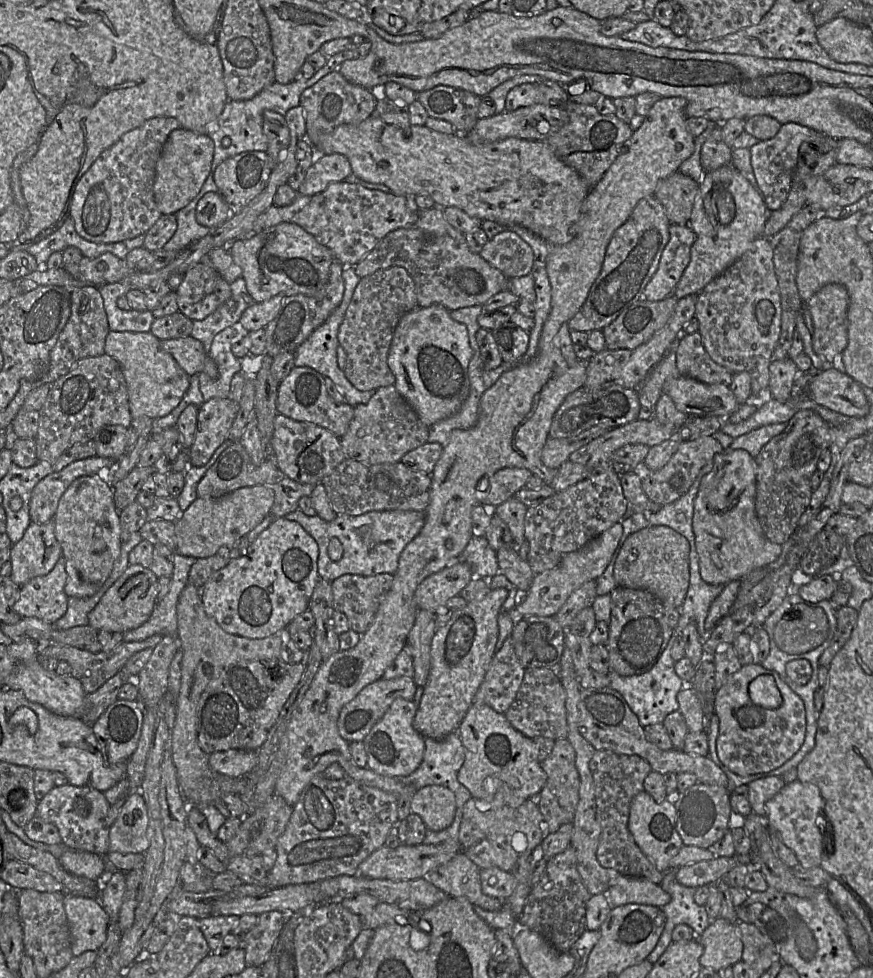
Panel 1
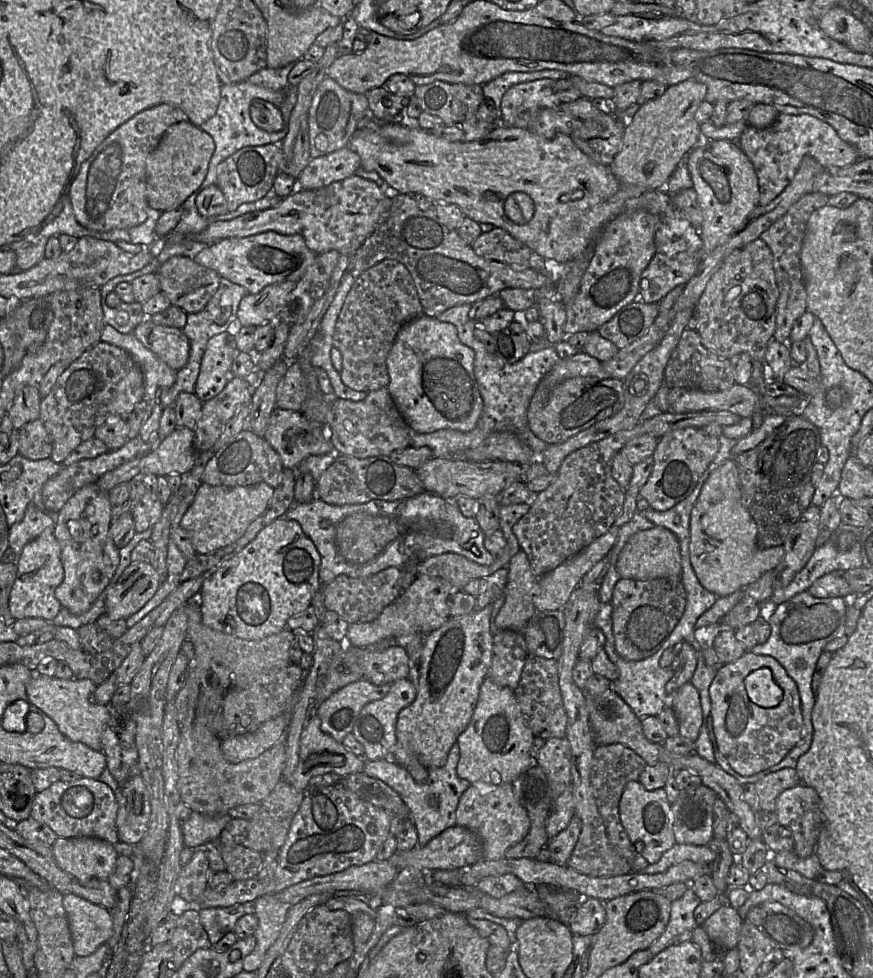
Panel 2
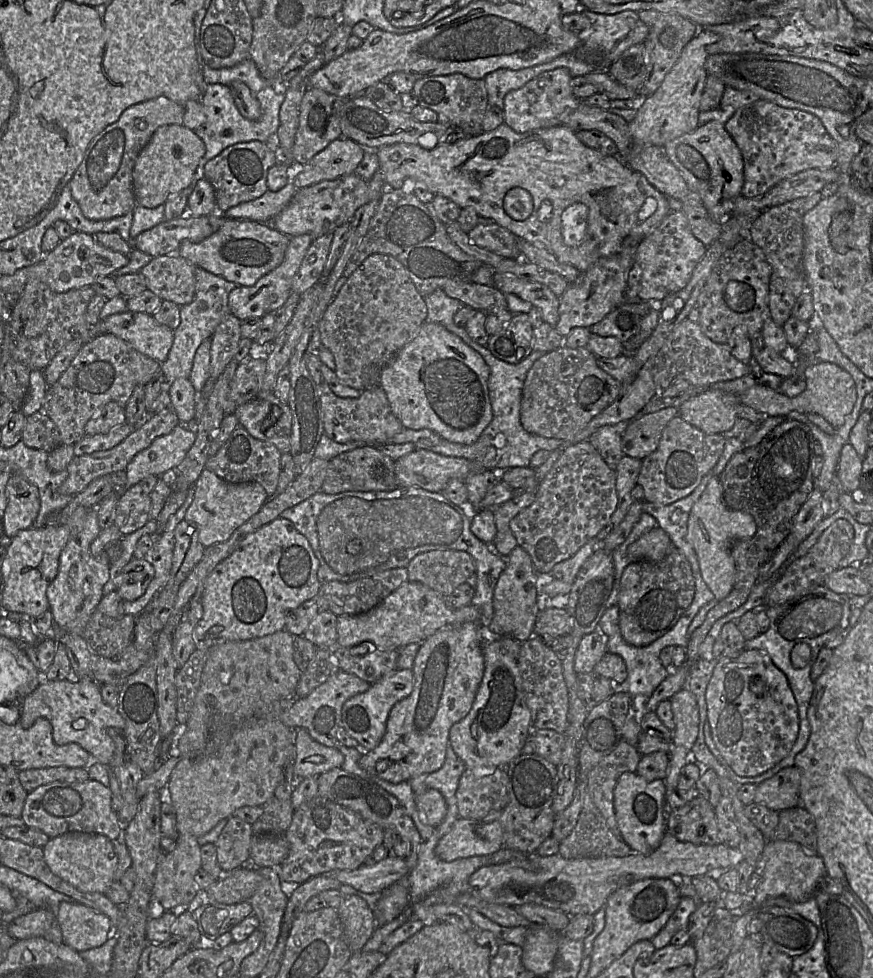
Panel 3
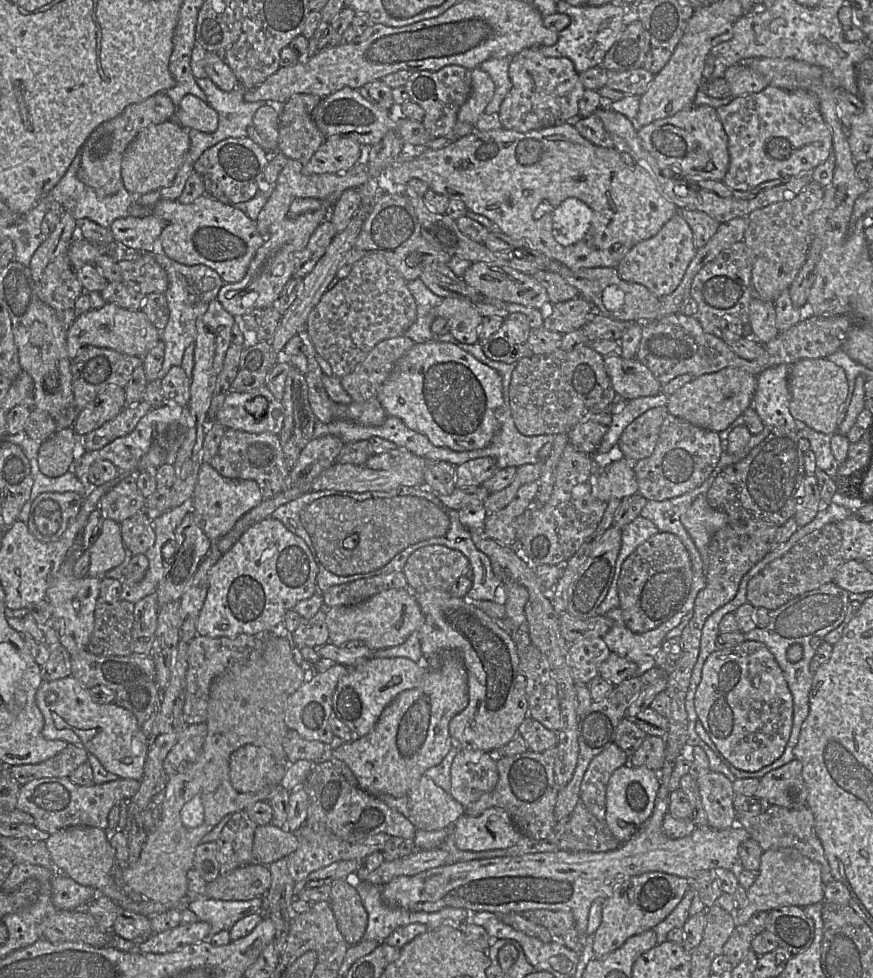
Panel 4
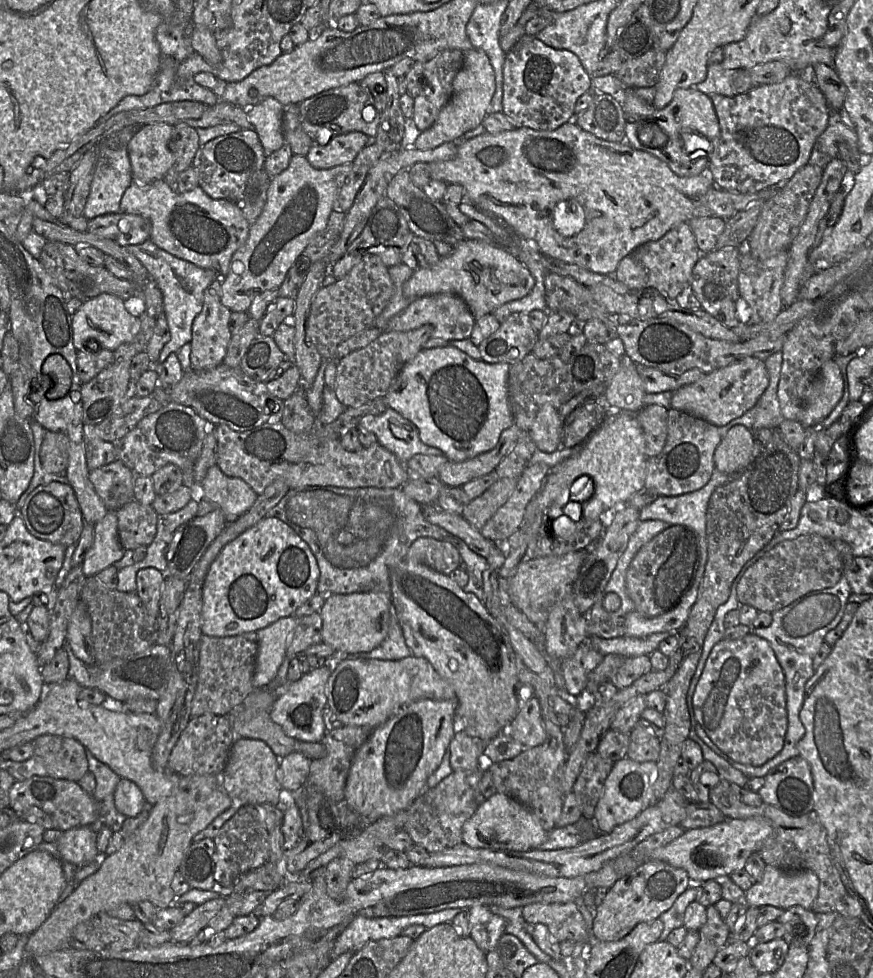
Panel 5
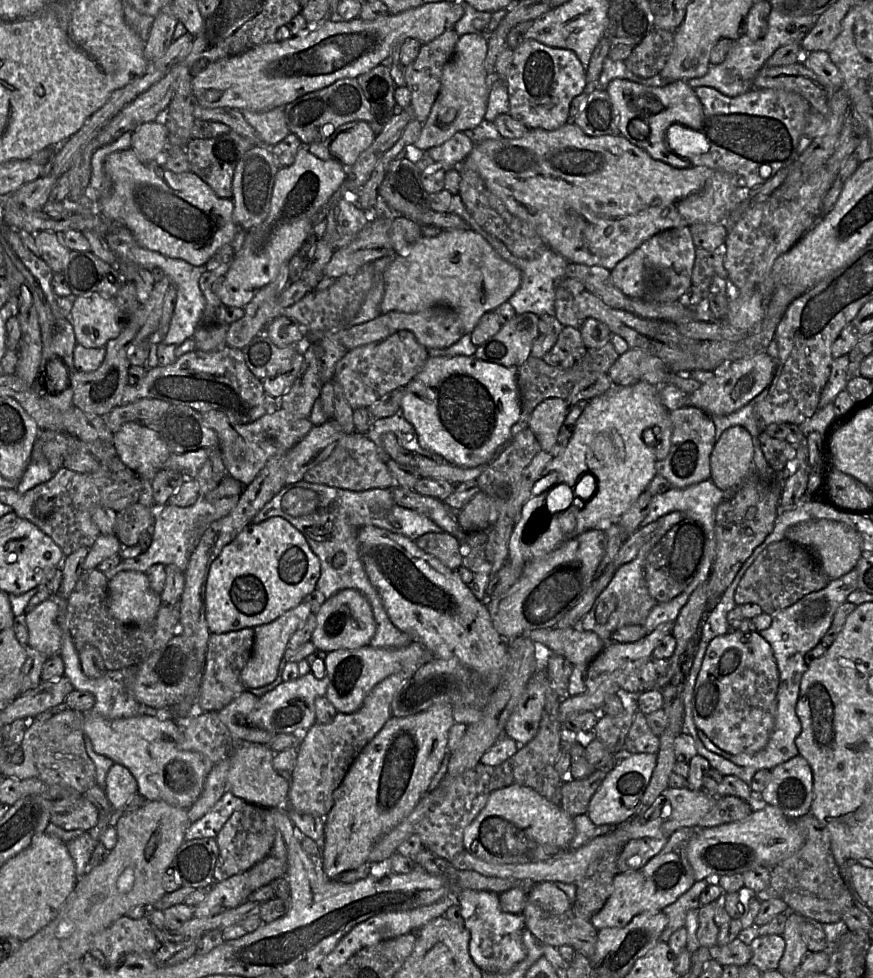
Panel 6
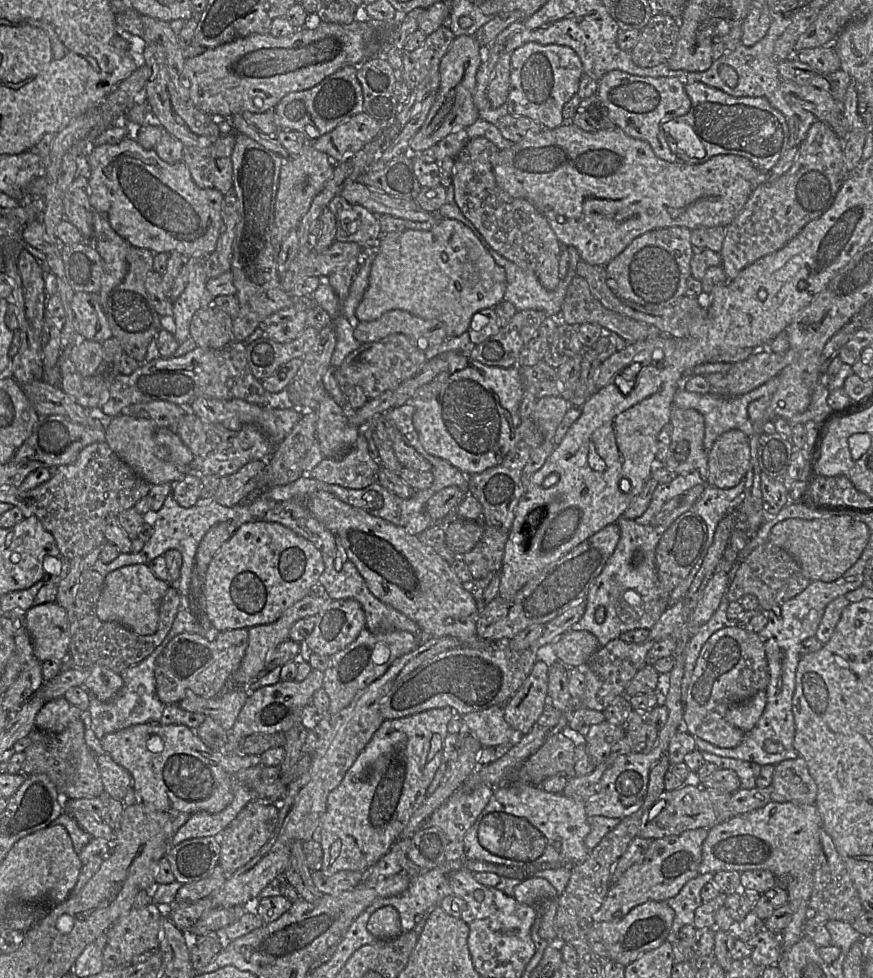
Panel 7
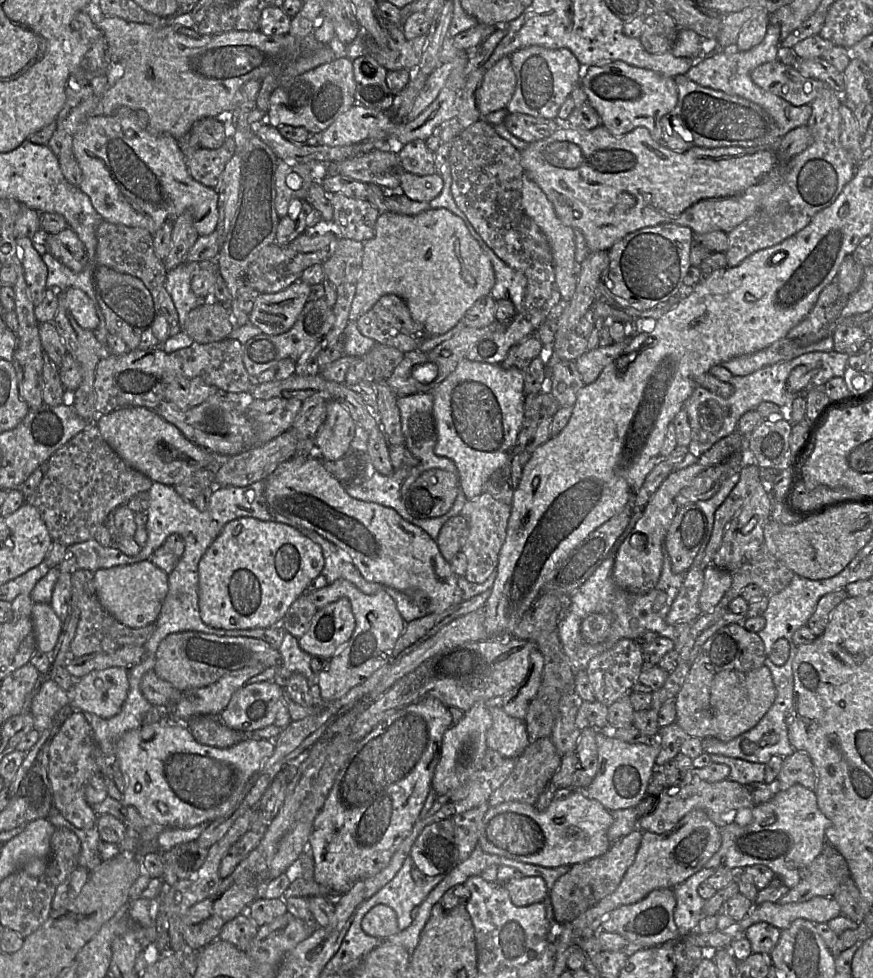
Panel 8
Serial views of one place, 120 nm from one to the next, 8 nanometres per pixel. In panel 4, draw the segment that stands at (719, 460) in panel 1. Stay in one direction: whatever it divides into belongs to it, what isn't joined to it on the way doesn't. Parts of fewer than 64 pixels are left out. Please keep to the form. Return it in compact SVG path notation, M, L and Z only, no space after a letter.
M706 494L699 495L680 517L684 528L692 538L705 565L707 579L708 551L712 536L728 524L728 516L713 509Z

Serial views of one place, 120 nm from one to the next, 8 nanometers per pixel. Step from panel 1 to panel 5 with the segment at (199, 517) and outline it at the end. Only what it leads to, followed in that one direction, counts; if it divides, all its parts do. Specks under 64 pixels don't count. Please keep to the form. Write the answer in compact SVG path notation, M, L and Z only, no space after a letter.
M216 465L208 469L196 490L198 497L204 497L221 508L227 524L246 513L258 496L244 480L228 477Z

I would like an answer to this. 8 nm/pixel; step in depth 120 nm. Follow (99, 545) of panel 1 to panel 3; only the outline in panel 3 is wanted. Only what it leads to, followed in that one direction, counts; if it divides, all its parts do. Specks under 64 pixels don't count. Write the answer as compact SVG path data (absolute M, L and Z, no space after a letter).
M78 507L69 516L65 524L69 528L69 538L60 554L58 574L48 586L46 595L49 602L49 611L53 617L54 627L62 633L82 635L89 619L103 597L103 587L109 580L111 563L105 551L96 555L96 557L93 557L90 553L91 543L101 532L98 524L97 509L95 507Z

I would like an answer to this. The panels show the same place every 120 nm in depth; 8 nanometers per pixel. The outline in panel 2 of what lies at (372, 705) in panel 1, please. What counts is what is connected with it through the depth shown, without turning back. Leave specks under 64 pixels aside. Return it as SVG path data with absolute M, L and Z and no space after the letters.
M361 679L339 689L315 708L321 719L321 730L342 743L352 733L363 707L384 698L390 687L391 684L375 685Z

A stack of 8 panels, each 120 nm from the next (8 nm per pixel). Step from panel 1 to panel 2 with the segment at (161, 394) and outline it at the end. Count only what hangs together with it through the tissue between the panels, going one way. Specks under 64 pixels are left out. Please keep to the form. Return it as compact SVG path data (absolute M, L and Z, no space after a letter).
M105 324L101 341L126 351L140 367L144 378L144 397L146 401L160 398L162 389L170 388L176 381L177 371L170 368L153 352L147 349L132 333L120 333Z

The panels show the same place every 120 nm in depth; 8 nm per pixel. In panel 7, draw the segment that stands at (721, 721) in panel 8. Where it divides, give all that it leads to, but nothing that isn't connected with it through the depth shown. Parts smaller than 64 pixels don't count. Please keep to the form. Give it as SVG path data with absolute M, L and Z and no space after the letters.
M759 691L751 698L732 705L726 712L725 719L734 727L748 732L759 721L766 703L766 691Z

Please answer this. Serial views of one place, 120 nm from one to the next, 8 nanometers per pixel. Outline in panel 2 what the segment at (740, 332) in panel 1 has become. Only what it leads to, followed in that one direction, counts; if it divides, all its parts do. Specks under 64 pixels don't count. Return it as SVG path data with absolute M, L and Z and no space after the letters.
M758 238L736 248L710 277L695 306L695 330L702 344L723 358L746 353L753 361L765 362L766 347L776 329L778 296L769 246Z

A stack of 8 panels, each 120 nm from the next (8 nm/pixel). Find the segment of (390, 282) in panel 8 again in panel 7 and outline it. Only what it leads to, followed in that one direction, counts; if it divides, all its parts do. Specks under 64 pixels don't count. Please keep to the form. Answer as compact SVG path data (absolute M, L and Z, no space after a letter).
M440 217L430 230L406 229L402 232L392 232L383 234L374 249L374 259L371 264L368 286L363 298L356 309L356 317L359 321L370 321L379 318L385 312L400 309L411 313L414 316L429 320L438 320L445 325L448 337L456 337L467 332L473 315L482 309L493 308L504 300L507 280L504 268L499 266L487 249L482 245L471 229L463 223L450 218Z

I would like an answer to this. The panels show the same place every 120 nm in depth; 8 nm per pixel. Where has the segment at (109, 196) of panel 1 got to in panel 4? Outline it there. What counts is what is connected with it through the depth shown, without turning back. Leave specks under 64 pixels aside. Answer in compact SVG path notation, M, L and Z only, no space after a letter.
M159 92L141 102L127 106L119 115L102 123L91 133L82 147L78 178L100 196L117 193L124 186L121 167L126 148L143 129L174 119L176 111L177 106L171 98Z

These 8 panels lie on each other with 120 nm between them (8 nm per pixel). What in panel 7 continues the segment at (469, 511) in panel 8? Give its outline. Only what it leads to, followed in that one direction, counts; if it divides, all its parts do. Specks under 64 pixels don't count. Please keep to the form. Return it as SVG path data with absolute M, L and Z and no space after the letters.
M484 524L480 541L461 556L474 579L482 579L490 572L500 571L508 534L506 530Z

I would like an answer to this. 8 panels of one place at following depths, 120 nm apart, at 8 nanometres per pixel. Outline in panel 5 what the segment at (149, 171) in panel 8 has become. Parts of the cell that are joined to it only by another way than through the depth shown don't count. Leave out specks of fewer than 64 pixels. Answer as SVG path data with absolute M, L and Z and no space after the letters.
M165 179L148 184L133 181L122 196L120 210L122 213L138 214L146 218L151 224L150 240L162 250L201 268L214 270L223 277L229 272L232 256L245 244L251 226L239 203L227 199L213 199L199 185L188 192L179 193Z

